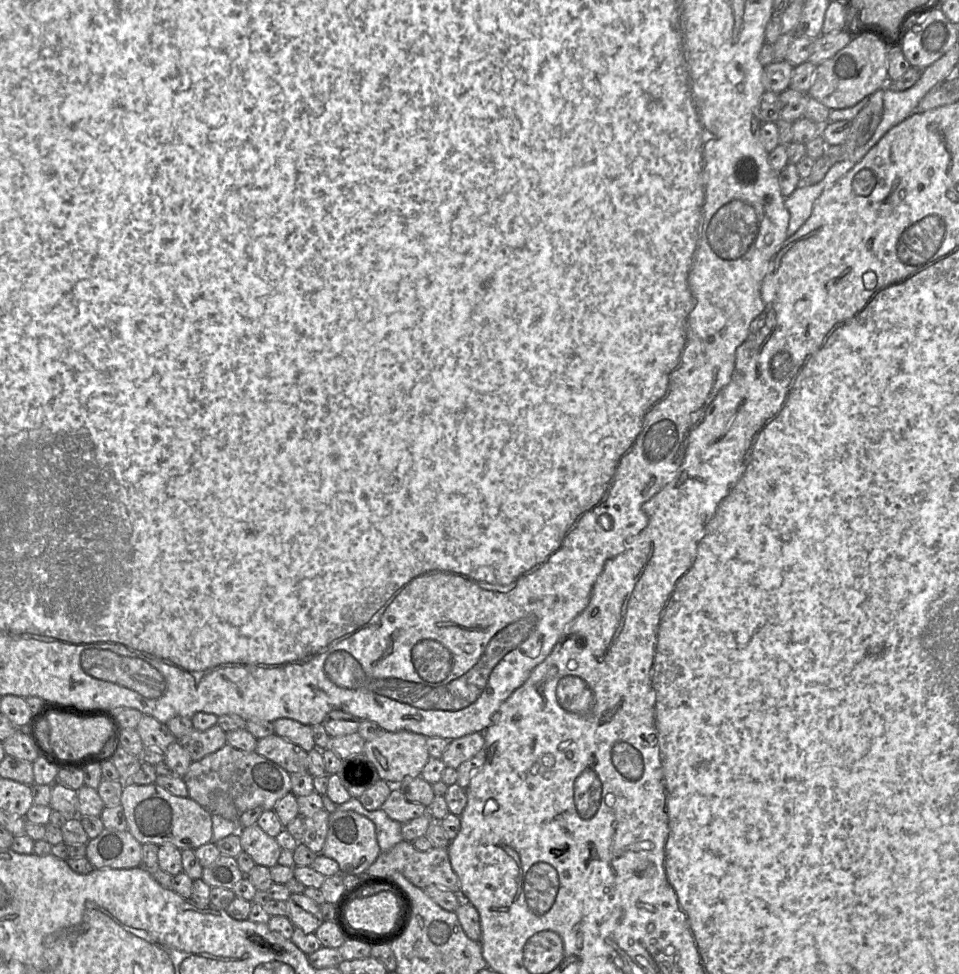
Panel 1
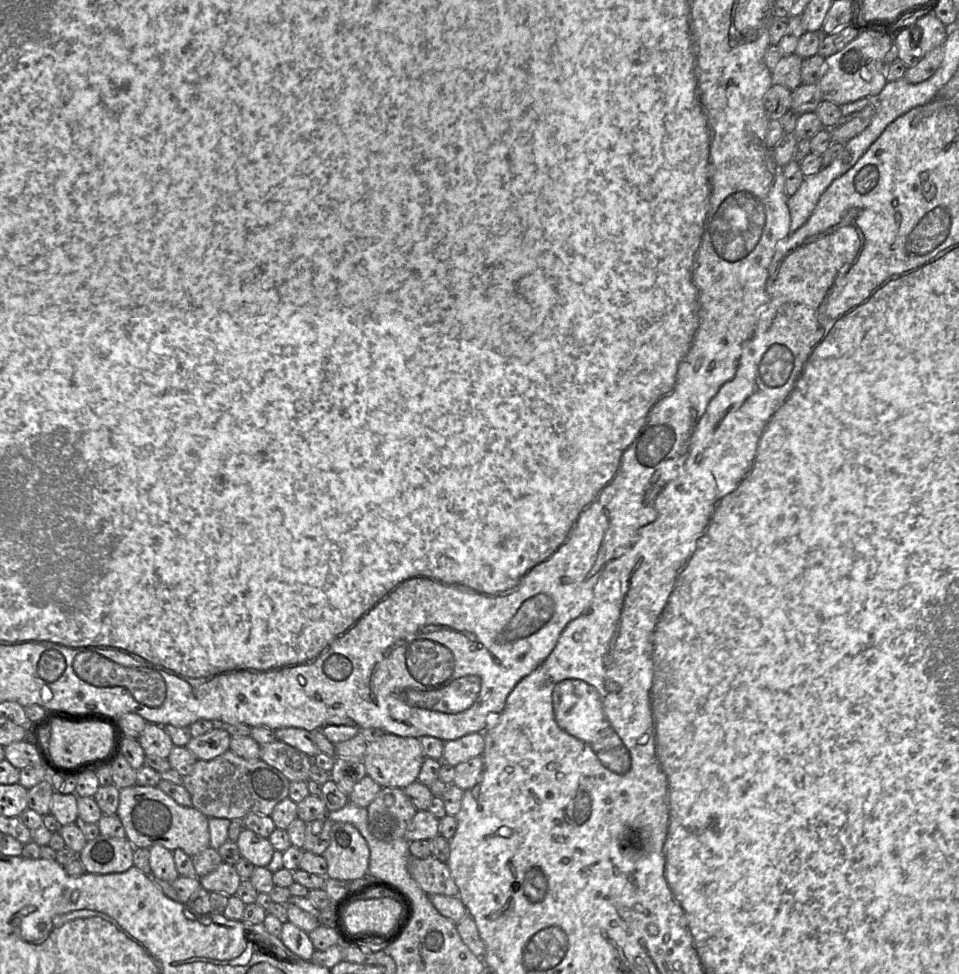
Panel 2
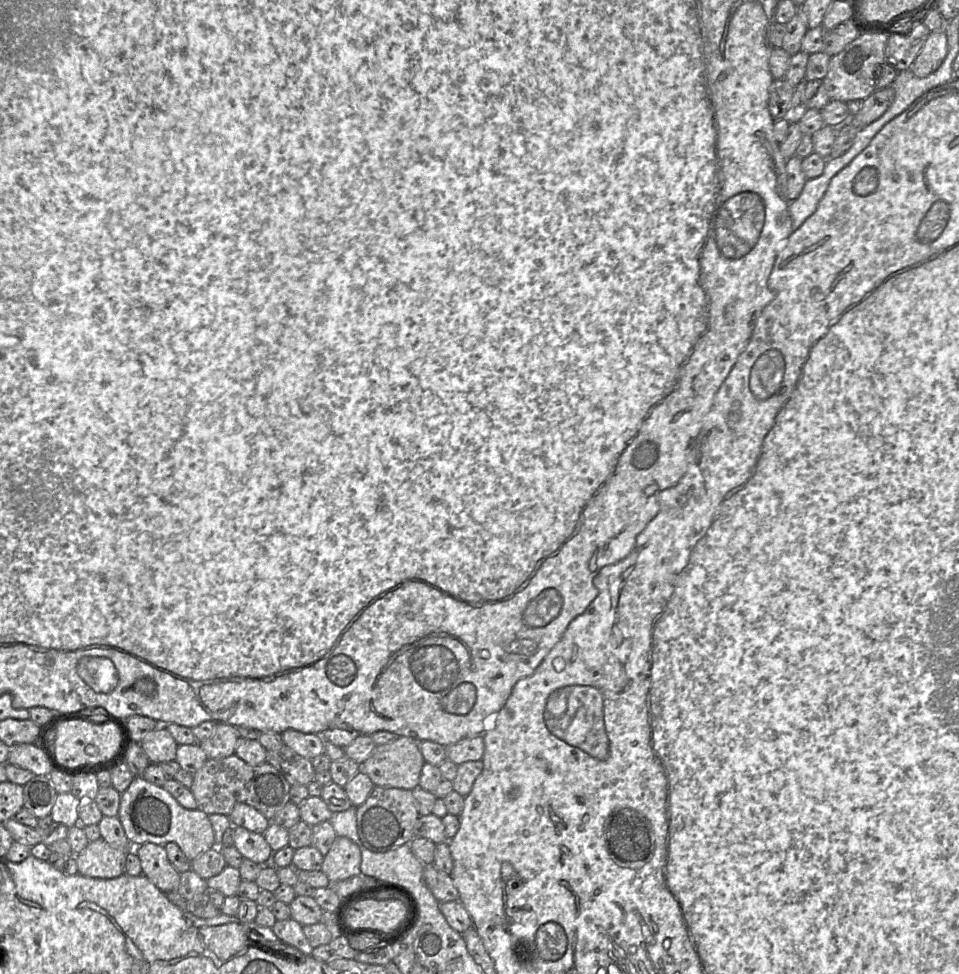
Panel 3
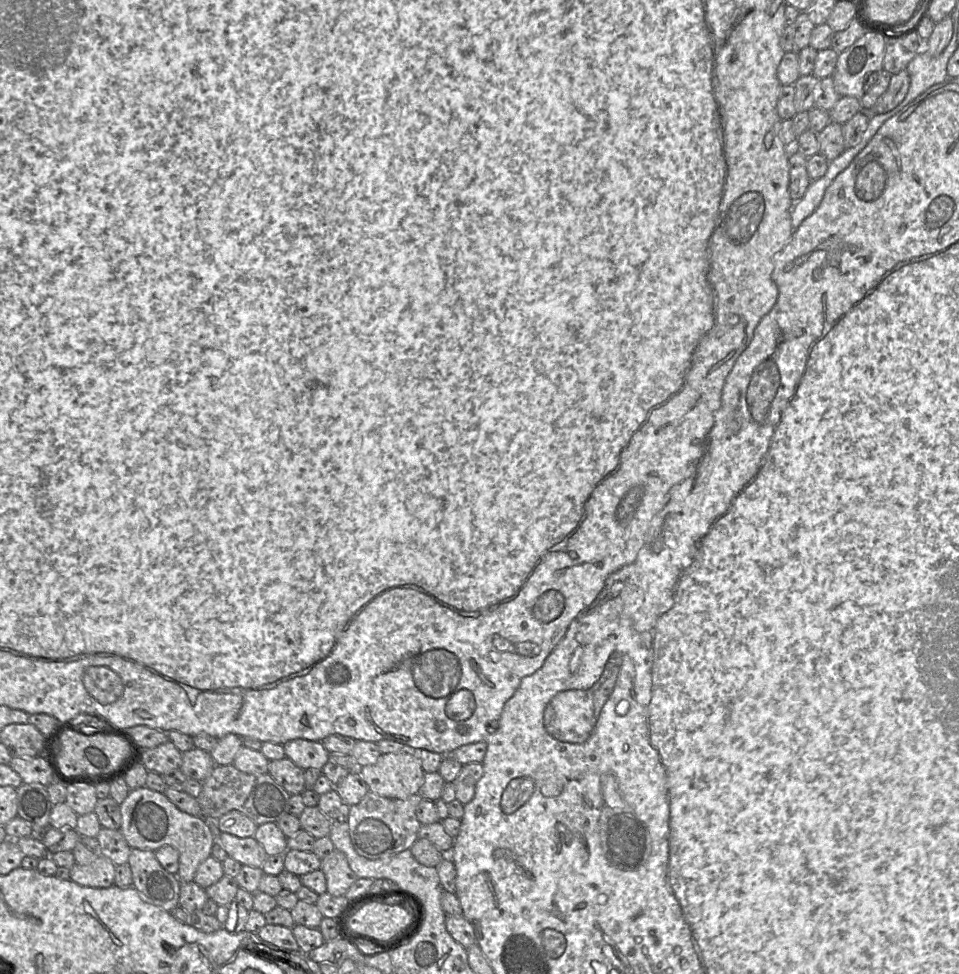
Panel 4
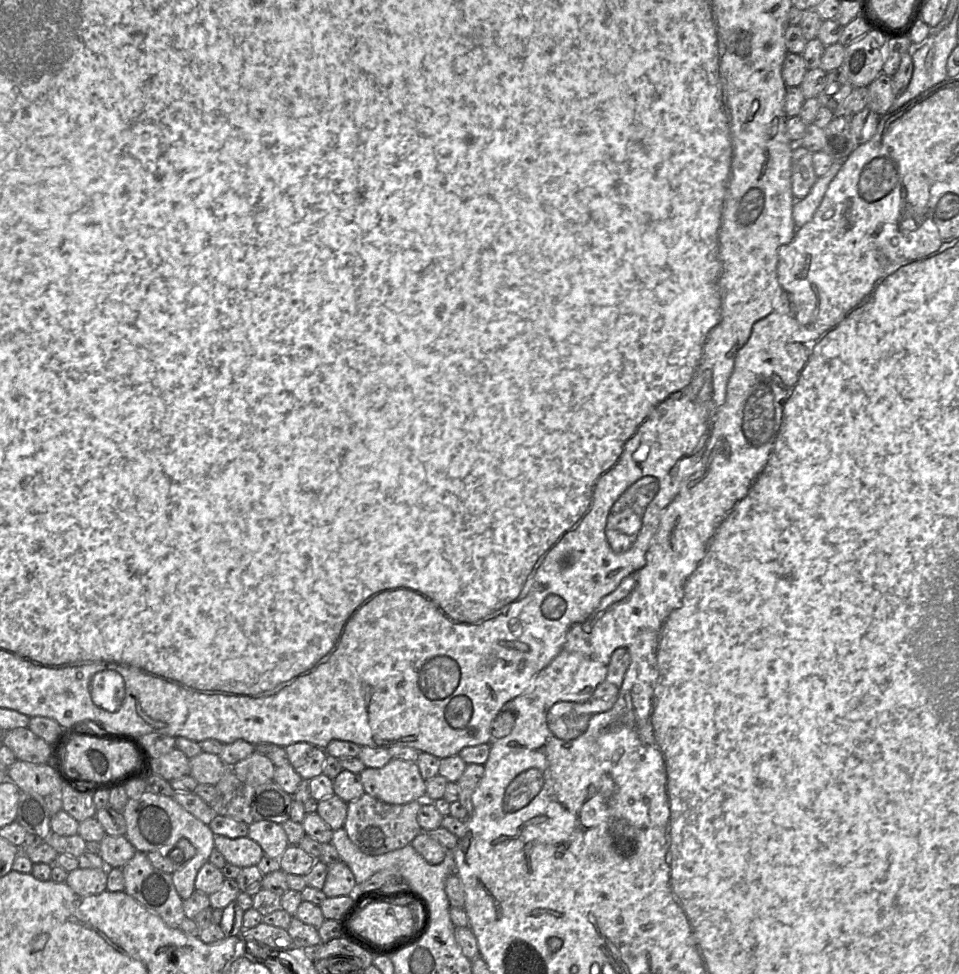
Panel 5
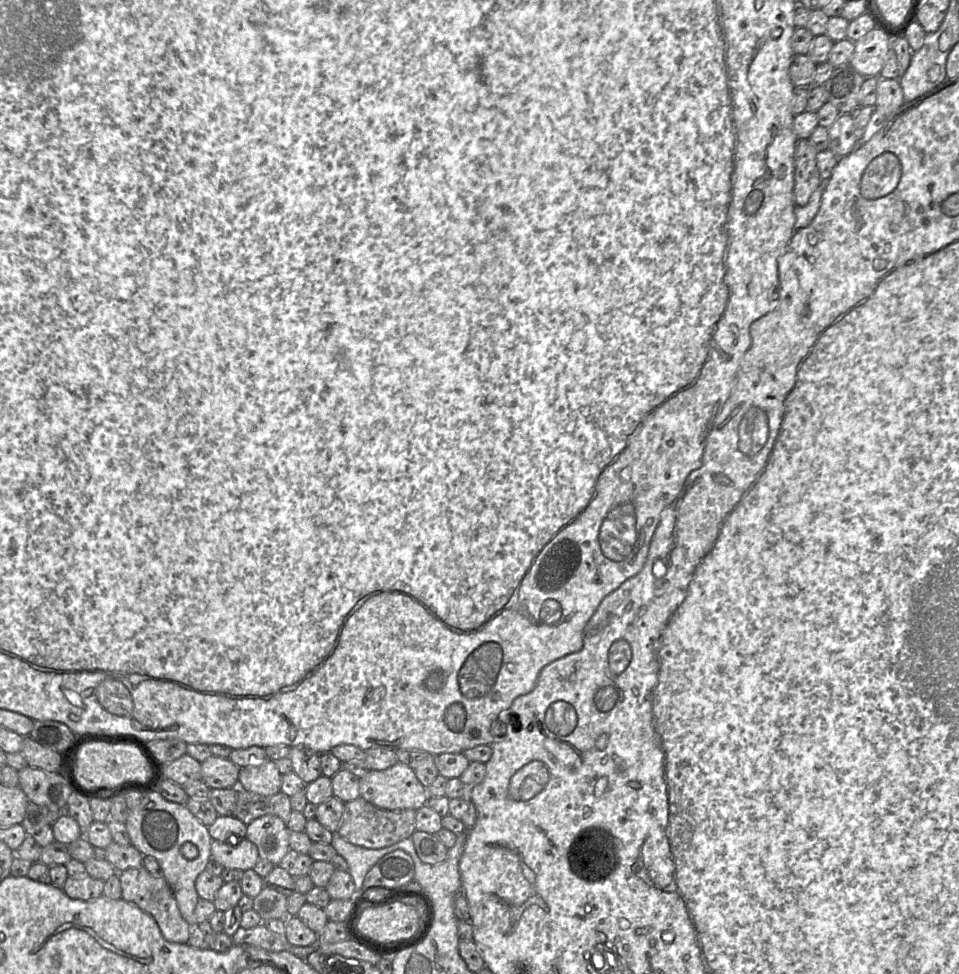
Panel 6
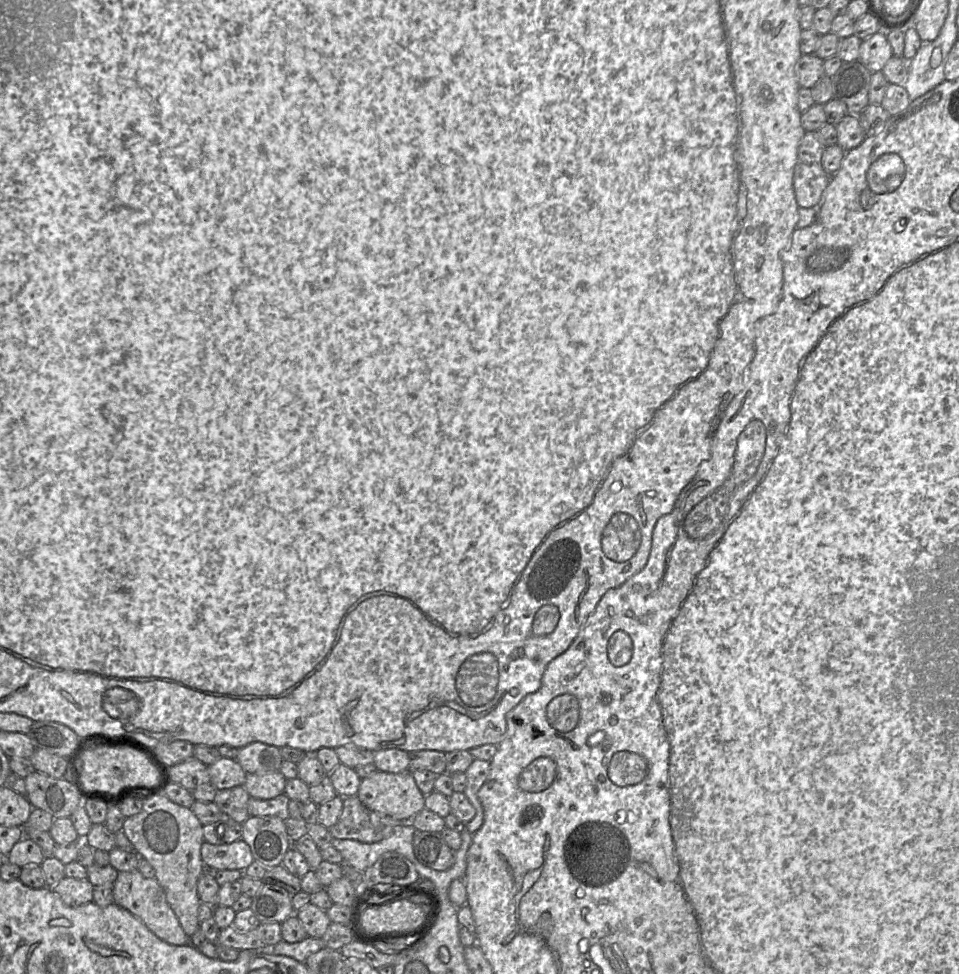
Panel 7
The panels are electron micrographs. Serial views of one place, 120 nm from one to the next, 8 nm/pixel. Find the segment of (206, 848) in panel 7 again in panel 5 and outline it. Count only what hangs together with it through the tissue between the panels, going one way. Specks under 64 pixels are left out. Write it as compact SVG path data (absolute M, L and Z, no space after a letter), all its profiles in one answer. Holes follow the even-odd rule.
M217 835L215 848L223 855L227 863L240 868L257 866L264 856L261 846L248 836L231 839Z

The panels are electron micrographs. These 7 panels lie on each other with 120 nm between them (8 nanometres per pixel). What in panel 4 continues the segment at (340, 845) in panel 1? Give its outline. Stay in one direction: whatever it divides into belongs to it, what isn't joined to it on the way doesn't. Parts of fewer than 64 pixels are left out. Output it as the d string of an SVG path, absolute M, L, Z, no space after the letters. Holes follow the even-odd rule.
M336 848L321 860L320 869L326 878L326 891L333 896L343 896L356 881L357 876L350 868L346 856Z

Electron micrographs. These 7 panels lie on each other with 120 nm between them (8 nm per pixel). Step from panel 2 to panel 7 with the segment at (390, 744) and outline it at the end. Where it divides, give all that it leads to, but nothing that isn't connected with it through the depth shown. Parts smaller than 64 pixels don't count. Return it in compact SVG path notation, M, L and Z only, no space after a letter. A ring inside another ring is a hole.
M376 771L361 780L358 799L370 810L400 822L410 822L425 808L425 795L417 787L412 771Z

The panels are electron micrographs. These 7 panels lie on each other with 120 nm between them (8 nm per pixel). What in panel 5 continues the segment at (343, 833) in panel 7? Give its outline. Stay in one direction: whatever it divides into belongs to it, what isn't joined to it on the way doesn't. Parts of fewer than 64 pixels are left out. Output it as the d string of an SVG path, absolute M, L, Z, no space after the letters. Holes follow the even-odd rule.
M364 793L347 803L344 829L350 840L368 855L381 855L411 844L422 829L418 823L418 812L422 800L405 804L389 804Z

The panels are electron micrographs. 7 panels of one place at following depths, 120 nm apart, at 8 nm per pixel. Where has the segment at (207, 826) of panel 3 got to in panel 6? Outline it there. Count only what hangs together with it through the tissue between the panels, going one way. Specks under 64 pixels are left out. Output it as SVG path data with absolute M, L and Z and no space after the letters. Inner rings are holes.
M156 791L145 793L139 805L129 810L125 825L130 844L143 856L151 856L157 860L163 877L174 894L182 917L193 926L194 910L200 898L196 891L196 879L206 870L211 859L213 839L208 827L197 819L185 804L170 802ZM185 843L192 843L198 848L196 859L188 860L182 855L181 847Z

